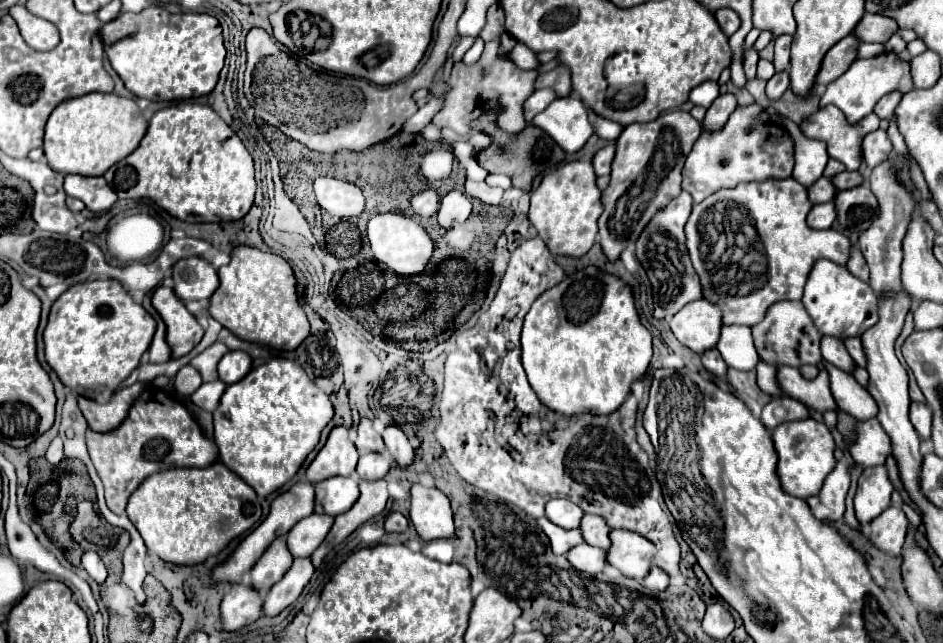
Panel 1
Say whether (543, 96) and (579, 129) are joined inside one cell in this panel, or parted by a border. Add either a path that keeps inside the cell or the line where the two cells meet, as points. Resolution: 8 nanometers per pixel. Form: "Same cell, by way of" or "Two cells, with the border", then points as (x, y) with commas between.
Two cells, with the border (530, 124), (530, 122), (533, 120), (533, 117), (541, 113), (541, 111), (544, 111), (556, 98)

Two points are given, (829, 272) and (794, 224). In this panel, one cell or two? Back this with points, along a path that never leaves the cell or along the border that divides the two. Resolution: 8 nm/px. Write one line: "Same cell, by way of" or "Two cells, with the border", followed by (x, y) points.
Two cells, with the border (802, 300), (804, 286), (815, 261), (830, 259), (839, 265), (846, 266)

